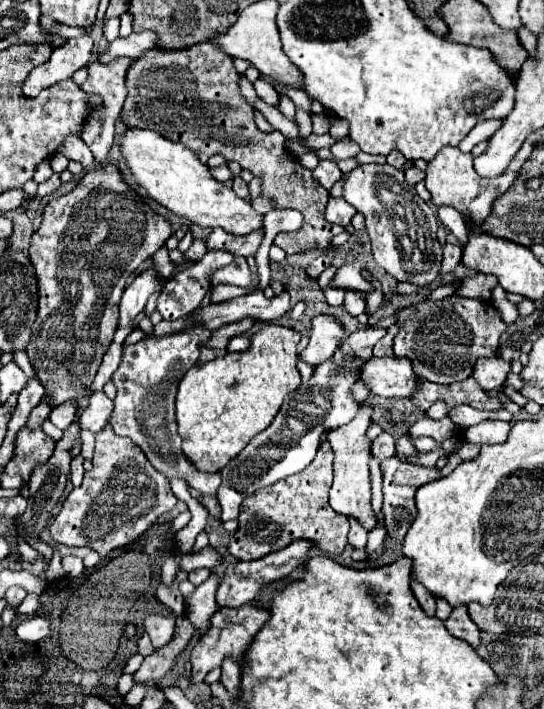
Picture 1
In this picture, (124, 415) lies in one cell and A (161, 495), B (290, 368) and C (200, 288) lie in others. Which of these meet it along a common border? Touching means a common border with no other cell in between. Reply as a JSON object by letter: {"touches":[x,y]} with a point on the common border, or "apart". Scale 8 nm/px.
{"A":{"touches":[139,448]},"B":{"touches":[177,423]},"C":{"touches":[179,317]}}

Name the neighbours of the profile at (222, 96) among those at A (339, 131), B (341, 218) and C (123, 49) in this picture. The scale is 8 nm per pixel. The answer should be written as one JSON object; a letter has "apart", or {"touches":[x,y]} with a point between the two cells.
{"A":"apart","B":{"touches":[327,219]},"C":{"touches":[148,51]}}

